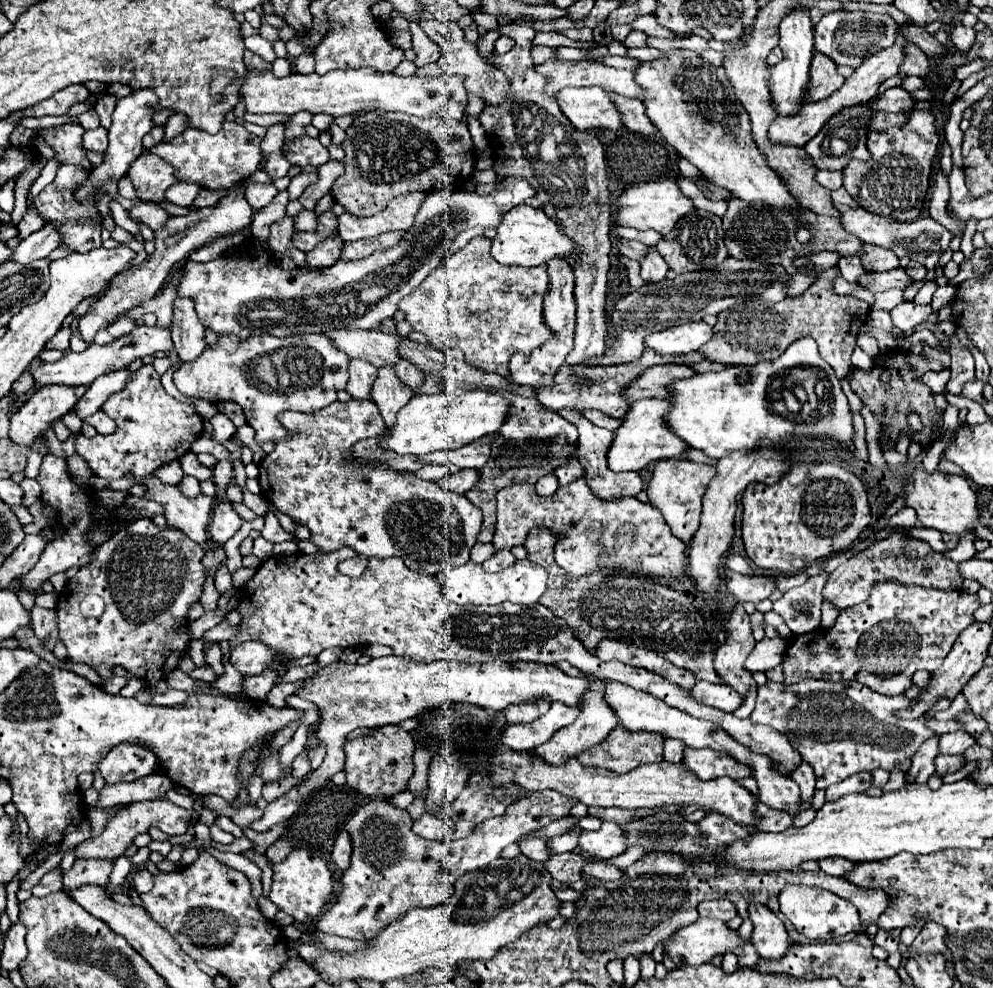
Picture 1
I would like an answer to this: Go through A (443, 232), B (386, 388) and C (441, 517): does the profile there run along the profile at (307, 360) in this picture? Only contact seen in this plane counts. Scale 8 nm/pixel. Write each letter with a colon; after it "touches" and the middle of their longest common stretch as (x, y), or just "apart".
A: touches (269, 334)
B: apart
C: touches (298, 411)

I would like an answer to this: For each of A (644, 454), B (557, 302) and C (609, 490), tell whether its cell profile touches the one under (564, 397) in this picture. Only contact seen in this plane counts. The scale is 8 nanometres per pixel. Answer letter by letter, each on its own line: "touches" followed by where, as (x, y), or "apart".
A: touches (626, 412)
B: touches (552, 379)
C: touches (570, 409)

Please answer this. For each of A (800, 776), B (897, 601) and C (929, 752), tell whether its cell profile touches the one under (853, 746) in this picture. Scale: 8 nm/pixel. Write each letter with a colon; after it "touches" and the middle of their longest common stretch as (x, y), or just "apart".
A: touches (813, 772)
B: touches (851, 680)
C: touches (916, 752)

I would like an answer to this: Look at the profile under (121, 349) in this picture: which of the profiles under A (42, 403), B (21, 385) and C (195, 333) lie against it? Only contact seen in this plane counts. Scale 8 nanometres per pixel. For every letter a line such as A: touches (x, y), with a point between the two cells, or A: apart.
A: touches (61, 384)
B: touches (32, 378)
C: touches (171, 338)

